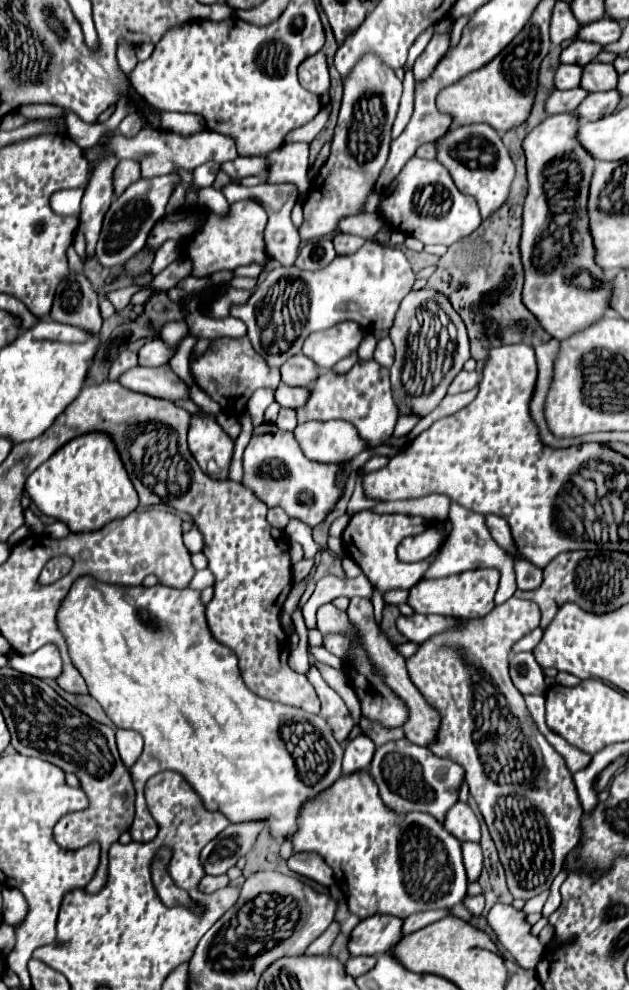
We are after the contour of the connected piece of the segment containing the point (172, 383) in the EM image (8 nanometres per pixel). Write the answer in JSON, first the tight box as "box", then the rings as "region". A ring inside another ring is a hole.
{"box":[118,366,188,400],"region":[[[136,366],[128,372],[124,372],[118,382],[134,392],[142,394],[152,394],[156,398],[166,398],[166,400],[186,400],[188,398],[188,388],[184,382],[178,380],[178,376],[166,366],[158,368],[144,368]]]}

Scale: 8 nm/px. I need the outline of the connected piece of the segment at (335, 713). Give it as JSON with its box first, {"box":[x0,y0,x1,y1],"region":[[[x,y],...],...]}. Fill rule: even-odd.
{"box":[306,668,354,742],"region":[[[310,668],[310,672],[306,676],[312,682],[312,686],[316,688],[316,694],[322,702],[322,712],[320,714],[326,718],[328,726],[332,728],[334,738],[338,742],[346,742],[352,728],[354,728],[354,718],[350,718],[350,712],[348,712],[344,700],[322,680],[322,676],[316,668]]]}

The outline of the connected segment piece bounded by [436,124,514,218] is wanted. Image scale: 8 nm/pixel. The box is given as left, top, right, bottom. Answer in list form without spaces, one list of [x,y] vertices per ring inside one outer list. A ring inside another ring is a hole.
[[[470,124],[470,126],[452,128],[442,138],[436,140],[436,160],[442,166],[446,166],[446,170],[450,172],[450,176],[460,192],[470,194],[478,200],[482,218],[488,218],[488,214],[492,214],[496,208],[500,208],[500,204],[504,204],[504,200],[508,198],[508,188],[514,178],[514,164],[512,164],[512,158],[508,156],[508,150],[504,148],[498,132],[492,126]],[[478,142],[490,142],[494,146],[496,154],[494,154],[494,162],[490,166],[478,162],[478,156],[480,156]]]

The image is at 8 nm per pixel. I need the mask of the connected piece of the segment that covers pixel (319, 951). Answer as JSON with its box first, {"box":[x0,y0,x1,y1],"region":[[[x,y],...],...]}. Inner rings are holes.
{"box":[306,922,340,956],"region":[[[336,922],[330,924],[330,926],[326,928],[326,932],[324,932],[322,936],[318,936],[318,938],[308,946],[306,954],[308,954],[308,956],[326,956],[328,950],[330,950],[330,946],[332,946],[332,942],[334,942],[334,938],[336,938],[336,934],[338,934],[338,930],[340,930],[340,926],[338,926]]]}

